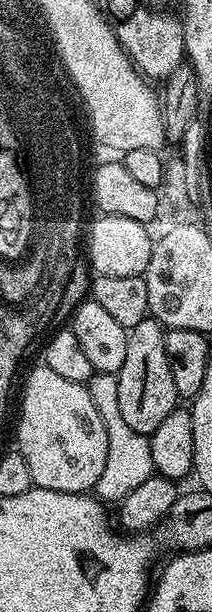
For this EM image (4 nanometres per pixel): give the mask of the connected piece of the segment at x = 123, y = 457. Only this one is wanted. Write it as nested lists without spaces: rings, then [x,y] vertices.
[[[96,372],[88,379],[86,385],[90,392],[90,400],[94,400],[94,408],[98,408],[98,416],[102,416],[102,424],[106,428],[106,468],[102,468],[102,476],[98,476],[94,494],[105,504],[119,504],[126,496],[130,496],[130,492],[134,492],[134,488],[154,477],[150,438],[149,435],[134,432],[134,428],[130,428],[130,424],[122,420],[122,412],[118,412],[116,375]]]

